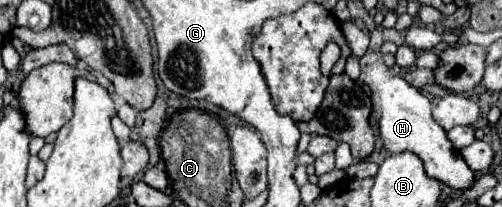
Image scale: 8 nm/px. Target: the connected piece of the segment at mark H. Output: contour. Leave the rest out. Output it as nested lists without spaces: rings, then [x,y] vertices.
[[[368,48],[368,78],[358,78],[360,84],[370,88],[372,114],[378,118],[378,132],[384,142],[384,148],[392,154],[396,152],[414,152],[424,162],[424,170],[428,176],[448,184],[456,190],[466,190],[474,184],[474,172],[462,160],[462,156],[452,148],[452,142],[446,136],[446,130],[440,128],[432,118],[432,102],[414,88],[402,76],[392,76],[390,70],[384,70],[386,64],[382,60],[382,52],[376,48]]]

